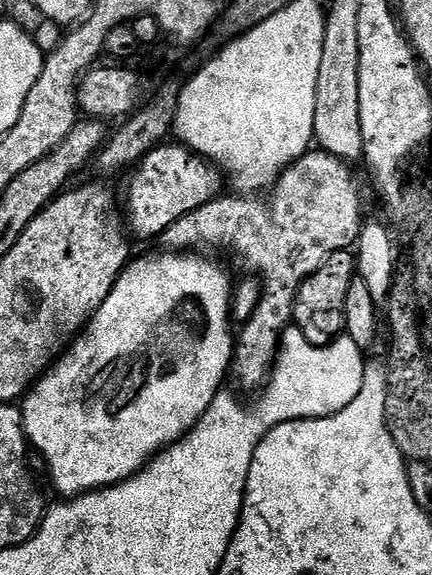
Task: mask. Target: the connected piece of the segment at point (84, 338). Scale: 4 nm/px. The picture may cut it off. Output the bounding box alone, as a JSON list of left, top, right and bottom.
[21,250,235,498]

